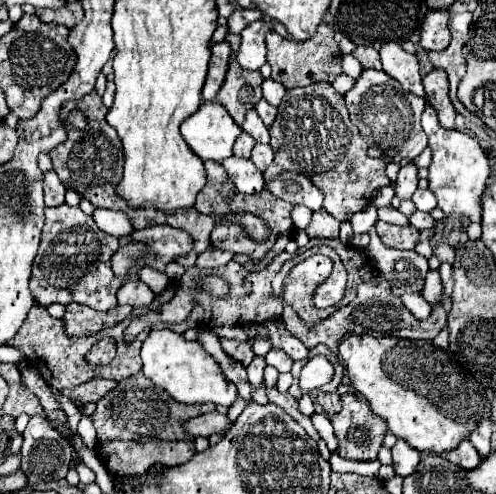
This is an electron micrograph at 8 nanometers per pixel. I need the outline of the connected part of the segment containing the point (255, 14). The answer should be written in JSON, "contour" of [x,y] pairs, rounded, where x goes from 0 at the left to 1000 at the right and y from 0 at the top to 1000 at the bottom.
{"contour":[[[476,14],[476,22],[460,34],[460,63],[464,67],[488,67],[496,51],[512,47],[512,43],[524,43],[532,34],[528,22],[520,18],[488,18],[488,14]]]}

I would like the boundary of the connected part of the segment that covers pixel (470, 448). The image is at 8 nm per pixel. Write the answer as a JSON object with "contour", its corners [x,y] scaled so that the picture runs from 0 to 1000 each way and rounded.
{"contour":[[[931,889],[919,909],[899,917],[899,925],[931,949],[956,949],[968,937],[968,921],[956,909],[956,901],[948,897],[948,889]]]}

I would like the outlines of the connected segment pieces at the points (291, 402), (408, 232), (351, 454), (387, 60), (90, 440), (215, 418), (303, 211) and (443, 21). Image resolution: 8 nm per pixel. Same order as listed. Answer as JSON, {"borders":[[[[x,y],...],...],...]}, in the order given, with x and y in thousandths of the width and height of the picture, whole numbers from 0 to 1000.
{"borders":[[[[540,787],[536,796],[540,796],[540,808],[544,808],[548,816],[565,820],[581,840],[589,840],[589,844],[617,868],[617,877],[621,877],[633,893],[645,893],[645,881],[641,881],[641,872],[633,868],[625,844],[613,844],[613,840],[601,832],[601,812],[597,812],[589,800],[581,800],[581,796],[560,796],[560,787]]],[[[762,447],[758,468],[762,468],[770,492],[778,492],[794,504],[835,504],[847,484],[847,468],[831,455],[798,460],[798,455],[782,455],[774,447]]],[[[710,796],[690,800],[690,832],[685,836],[653,836],[661,840],[661,848],[673,860],[673,881],[681,889],[681,909],[677,917],[694,929],[714,929],[714,933],[754,933],[762,921],[762,909],[770,905],[770,889],[782,872],[778,852],[762,840],[750,836],[750,828],[742,824],[738,808],[718,804]]],[[[786,83],[766,99],[766,123],[770,123],[770,140],[786,156],[806,164],[819,184],[827,184],[843,196],[859,196],[839,111],[819,107],[802,87]]],[[[181,842],[163,846],[157,864],[157,881],[163,885],[167,897],[181,909],[192,907],[196,901],[194,872]]],[[[440,832],[415,836],[407,844],[391,844],[375,856],[375,877],[391,881],[391,885],[423,885],[427,877],[452,881],[456,872],[464,872],[472,860],[472,852],[460,848],[460,840],[448,840]]],[[[597,415],[597,419],[593,419],[593,431],[589,431],[589,443],[593,443],[593,455],[597,455],[597,464],[617,464],[617,460],[625,455],[629,427],[625,427],[621,419]]],[[[871,18],[859,30],[859,47],[847,63],[847,91],[859,103],[891,103],[907,91],[907,26],[903,18]]]]}

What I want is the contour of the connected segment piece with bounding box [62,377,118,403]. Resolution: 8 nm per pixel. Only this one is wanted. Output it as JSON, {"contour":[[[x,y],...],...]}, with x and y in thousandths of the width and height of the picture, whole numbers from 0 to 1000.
{"contour":[[[194,763],[177,775],[165,775],[149,787],[129,787],[125,796],[133,804],[141,804],[145,812],[165,812],[165,816],[181,816],[181,812],[202,812],[222,787],[230,787],[238,775],[226,771],[226,767],[206,767],[206,763]]]}

